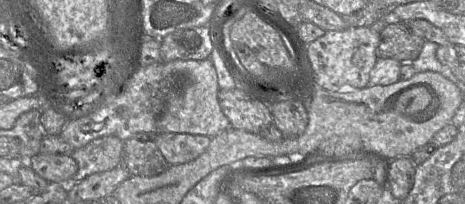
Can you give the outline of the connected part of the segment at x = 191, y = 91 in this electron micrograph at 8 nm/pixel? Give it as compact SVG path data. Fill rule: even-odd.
M208 58L205 60L174 60L165 63L166 71L173 76L176 85L168 94L163 111L156 122L156 134L187 133L215 137L229 129L230 122L224 115L219 99L219 84L215 67Z

